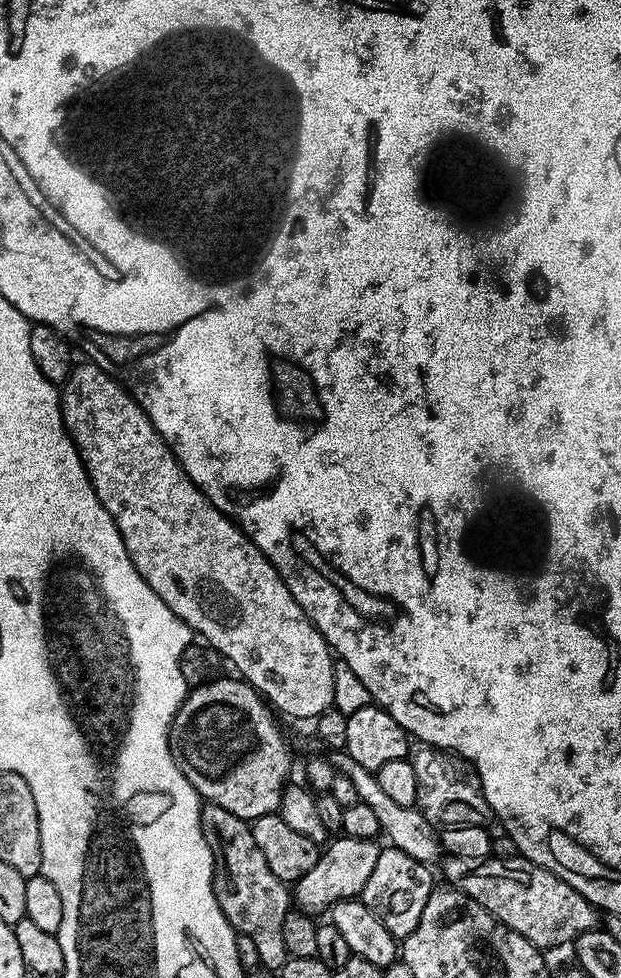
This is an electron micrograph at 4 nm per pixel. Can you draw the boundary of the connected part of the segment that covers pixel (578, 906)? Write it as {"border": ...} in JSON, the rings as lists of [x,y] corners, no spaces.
{"border":[[[519,854],[481,860],[475,866],[466,866],[466,861],[457,856],[448,856],[443,864],[444,876],[448,879],[445,881],[451,887],[465,892],[495,920],[522,934],[522,938],[526,938],[535,948],[549,950],[559,944],[571,945],[583,932],[597,927],[597,909],[585,896],[578,894],[578,890],[550,870],[525,860]]]}

